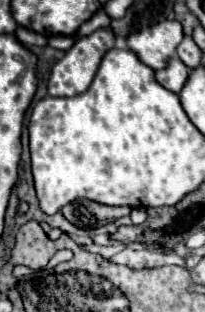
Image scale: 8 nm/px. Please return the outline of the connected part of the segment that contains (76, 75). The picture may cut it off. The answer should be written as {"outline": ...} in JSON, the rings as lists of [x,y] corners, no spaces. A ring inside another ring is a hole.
{"outline":[[[98,29],[92,35],[78,39],[76,45],[66,51],[66,55],[52,67],[48,95],[74,97],[90,87],[104,53],[112,49],[116,41],[112,29],[106,29]]]}

